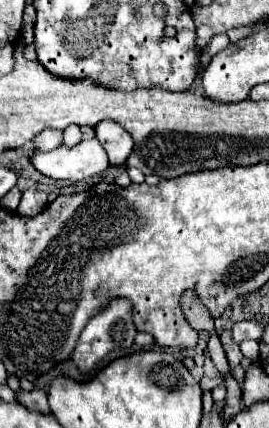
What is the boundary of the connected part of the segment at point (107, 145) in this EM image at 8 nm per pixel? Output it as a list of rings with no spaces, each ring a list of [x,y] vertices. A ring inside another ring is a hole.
[[[105,119],[105,121],[97,123],[95,137],[107,151],[111,165],[125,165],[125,161],[133,149],[133,141],[131,141],[131,135],[121,129],[121,125]]]

